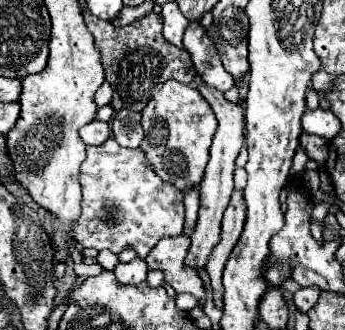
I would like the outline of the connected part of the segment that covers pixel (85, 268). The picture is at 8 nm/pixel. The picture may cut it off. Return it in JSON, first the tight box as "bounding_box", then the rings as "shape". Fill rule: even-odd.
{"bounding_box":[74,262,104,277],"shape":[[[98,262],[87,265],[85,263],[78,263],[74,264],[74,272],[77,276],[80,277],[91,277],[91,276],[97,276],[98,274],[101,274],[104,271],[104,268],[98,264]]]}

